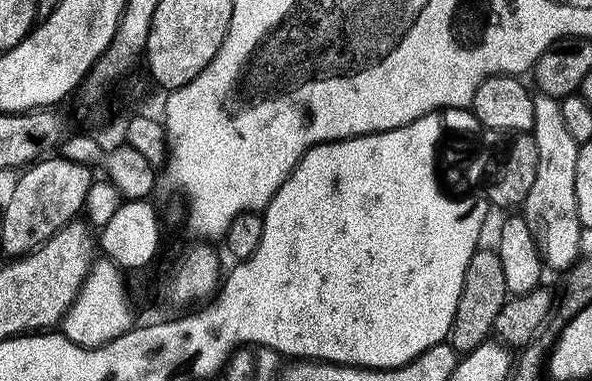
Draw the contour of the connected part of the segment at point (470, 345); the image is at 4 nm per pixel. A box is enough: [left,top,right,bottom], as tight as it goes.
[448,247,509,355]

